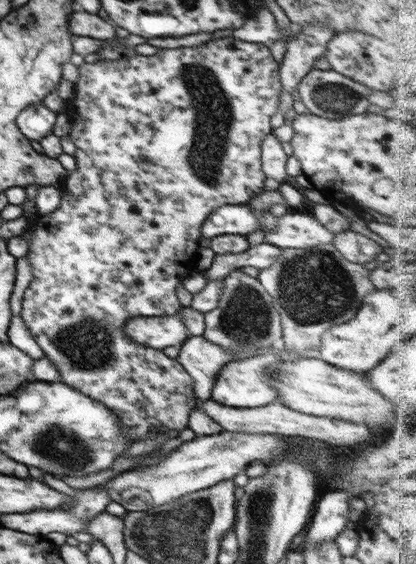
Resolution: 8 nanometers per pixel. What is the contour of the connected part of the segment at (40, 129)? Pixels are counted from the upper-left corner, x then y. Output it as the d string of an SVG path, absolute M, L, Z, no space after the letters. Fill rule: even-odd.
M44 102L32 104L30 108L26 108L26 112L20 112L18 128L24 134L25 140L38 142L52 133L56 116L56 112L52 112Z

